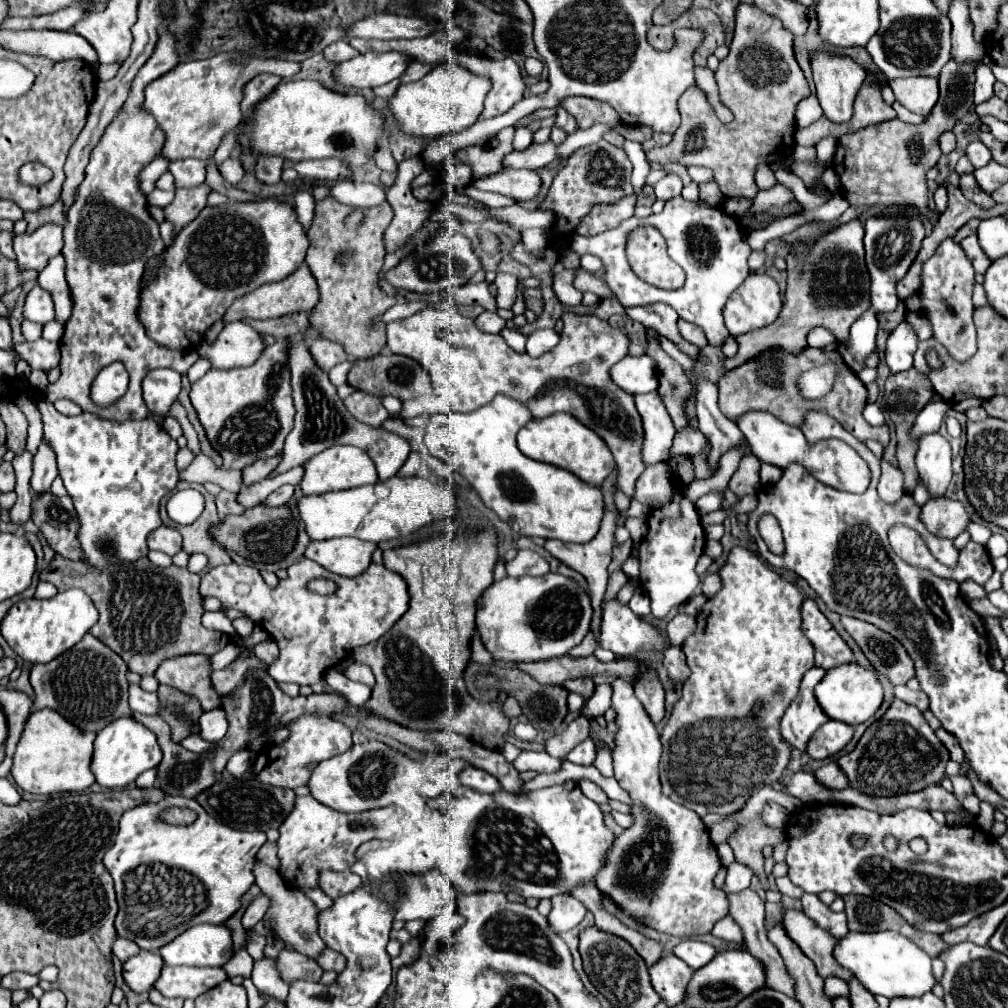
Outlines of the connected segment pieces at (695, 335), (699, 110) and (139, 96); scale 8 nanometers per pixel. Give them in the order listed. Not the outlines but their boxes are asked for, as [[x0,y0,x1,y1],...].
[[680,319,708,348],[648,4,810,198],[44,22,198,422]]

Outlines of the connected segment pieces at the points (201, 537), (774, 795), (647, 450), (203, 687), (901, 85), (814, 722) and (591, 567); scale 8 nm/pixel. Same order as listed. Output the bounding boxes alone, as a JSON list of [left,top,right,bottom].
[[176,482,232,572],[728,786,804,892],[634,392,676,466],[154,654,220,708],[888,78,938,116],[780,668,828,752],[546,468,618,634]]

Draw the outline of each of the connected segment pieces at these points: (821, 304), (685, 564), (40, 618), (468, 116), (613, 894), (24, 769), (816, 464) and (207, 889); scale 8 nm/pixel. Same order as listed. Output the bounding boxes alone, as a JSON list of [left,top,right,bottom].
[[726,220,870,370],[638,482,706,618],[2,588,98,662],[388,62,490,138],[596,680,728,938],[12,710,94,794],[738,412,870,492],[104,796,266,950]]

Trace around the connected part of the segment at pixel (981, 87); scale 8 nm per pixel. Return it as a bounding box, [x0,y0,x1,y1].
[973,63,996,105]

